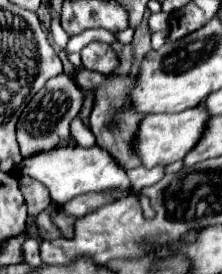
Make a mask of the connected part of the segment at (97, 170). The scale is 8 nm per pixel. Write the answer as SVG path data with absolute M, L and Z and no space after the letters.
M56 146L48 152L36 152L28 158L24 158L16 172L22 176L32 176L34 180L40 180L48 188L52 202L58 206L64 206L74 196L80 196L86 192L102 192L102 190L110 190L110 188L124 188L124 190L130 188L126 172L100 146L92 146L92 148Z

